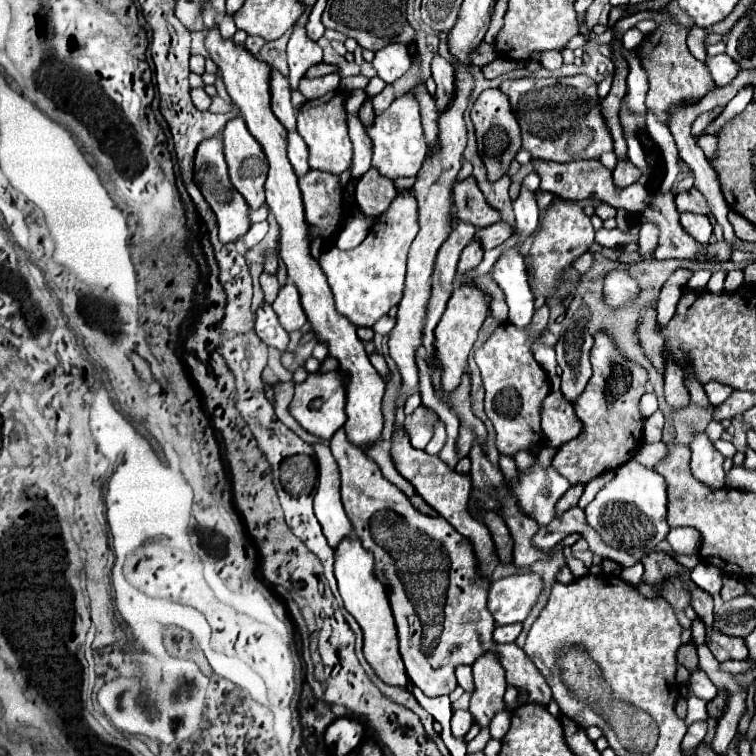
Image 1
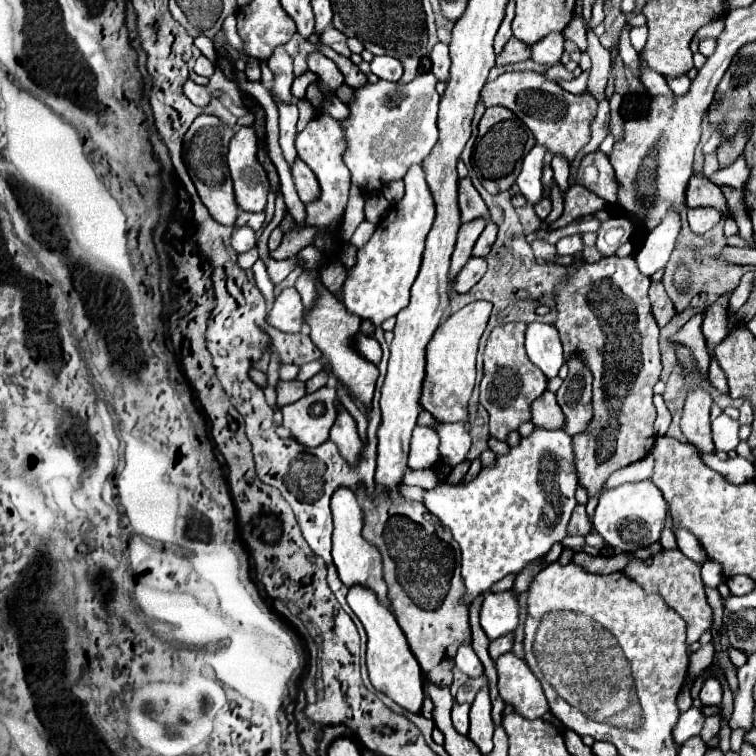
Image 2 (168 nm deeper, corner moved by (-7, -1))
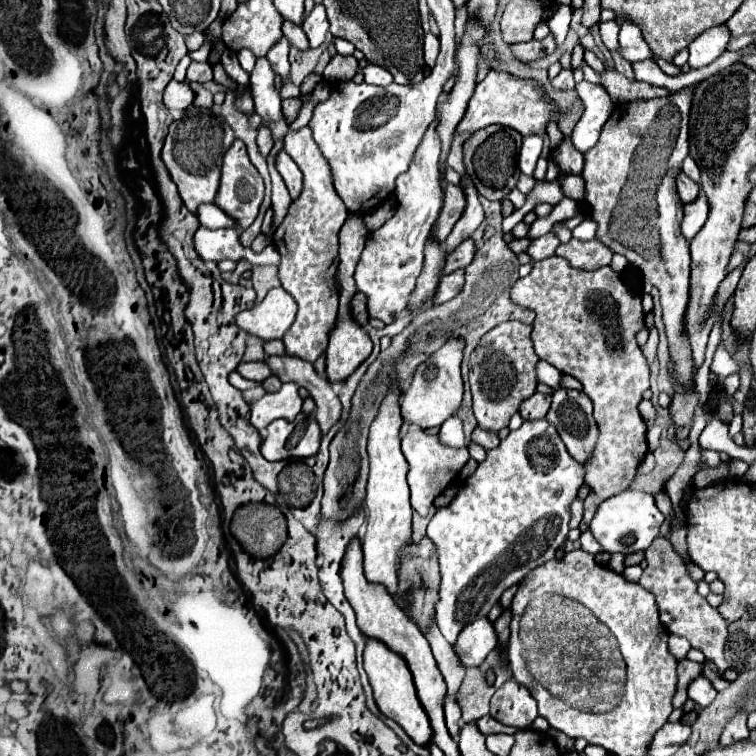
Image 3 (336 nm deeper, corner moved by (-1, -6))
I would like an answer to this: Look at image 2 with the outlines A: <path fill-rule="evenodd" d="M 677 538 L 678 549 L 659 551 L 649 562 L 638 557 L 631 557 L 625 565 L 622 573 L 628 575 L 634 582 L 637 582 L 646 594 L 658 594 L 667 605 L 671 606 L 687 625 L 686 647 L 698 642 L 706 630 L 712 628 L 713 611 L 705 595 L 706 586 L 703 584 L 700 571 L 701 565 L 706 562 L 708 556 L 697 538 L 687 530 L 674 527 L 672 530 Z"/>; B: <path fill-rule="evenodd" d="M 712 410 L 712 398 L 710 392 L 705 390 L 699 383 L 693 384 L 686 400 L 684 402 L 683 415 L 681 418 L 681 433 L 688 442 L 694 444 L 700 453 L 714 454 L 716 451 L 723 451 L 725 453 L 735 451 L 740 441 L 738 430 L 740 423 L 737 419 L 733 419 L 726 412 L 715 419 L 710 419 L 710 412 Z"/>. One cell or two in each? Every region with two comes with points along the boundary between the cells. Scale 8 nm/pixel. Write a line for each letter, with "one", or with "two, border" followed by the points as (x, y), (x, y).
A: two, border (677, 549), (689, 557), (701, 564)
B: two, border (712, 419), (710, 430), (712, 442), (716, 450)

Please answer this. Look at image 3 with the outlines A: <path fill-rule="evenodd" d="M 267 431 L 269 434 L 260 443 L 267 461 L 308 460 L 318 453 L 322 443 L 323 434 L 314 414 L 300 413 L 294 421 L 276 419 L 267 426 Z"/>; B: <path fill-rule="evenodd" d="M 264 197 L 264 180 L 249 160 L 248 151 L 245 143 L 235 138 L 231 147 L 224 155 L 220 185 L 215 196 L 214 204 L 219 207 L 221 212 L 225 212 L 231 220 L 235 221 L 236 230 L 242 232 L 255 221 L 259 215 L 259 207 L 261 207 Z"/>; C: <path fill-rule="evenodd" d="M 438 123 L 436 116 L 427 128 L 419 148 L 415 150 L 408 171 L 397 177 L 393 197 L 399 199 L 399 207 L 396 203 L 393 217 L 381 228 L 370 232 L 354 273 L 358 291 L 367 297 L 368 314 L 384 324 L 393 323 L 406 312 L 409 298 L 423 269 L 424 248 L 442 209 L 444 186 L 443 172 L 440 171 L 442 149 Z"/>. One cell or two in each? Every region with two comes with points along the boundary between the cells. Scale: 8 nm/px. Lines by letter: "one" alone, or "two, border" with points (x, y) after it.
A: one
B: one
C: one

